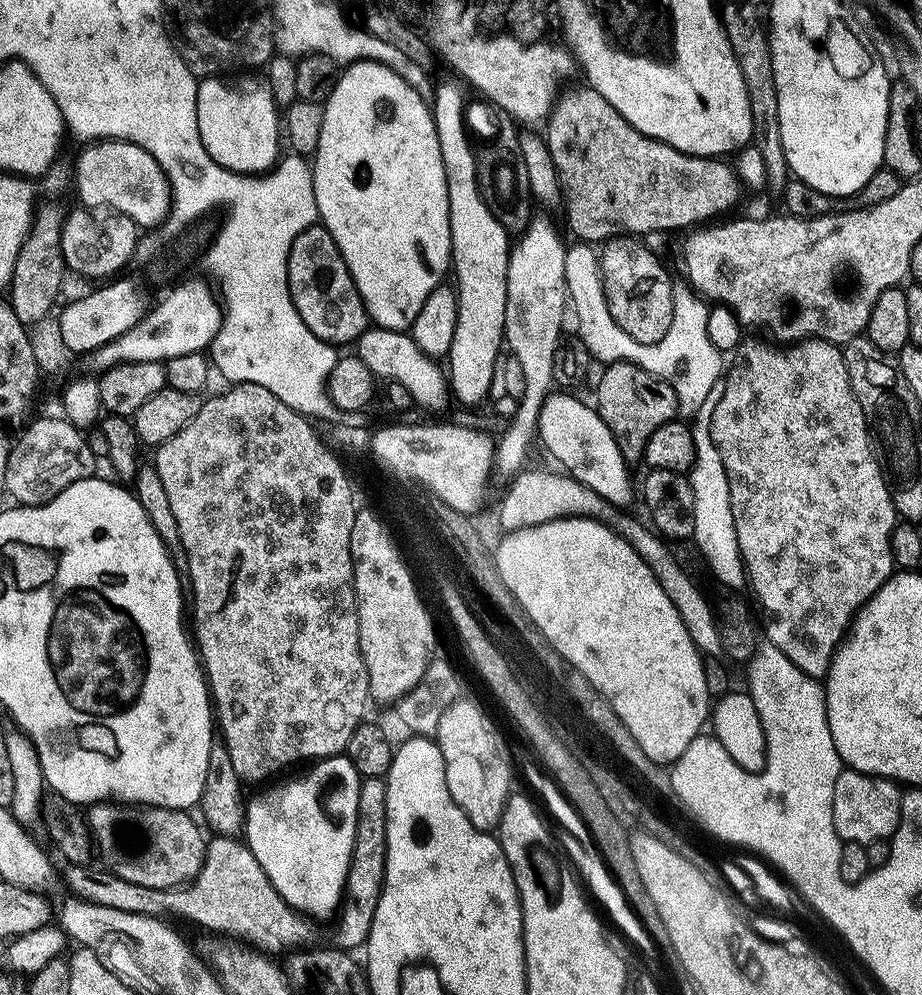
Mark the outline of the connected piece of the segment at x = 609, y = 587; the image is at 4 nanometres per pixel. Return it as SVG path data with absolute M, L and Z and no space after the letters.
M565 518L538 527L522 529L520 532L505 535L503 539L505 540L501 542L500 549L495 549L494 552L497 568L501 572L502 578L505 579L506 586L510 588L510 592L514 594L514 598L521 604L522 610L529 616L534 626L539 628L542 634L549 639L566 664L573 669L576 667L580 671L579 675L588 679L597 691L608 700L610 706L629 728L630 734L634 736L648 758L663 766L675 765L676 761L682 758L682 754L686 754L686 750L690 750L693 742L699 740L705 731L704 723L706 725L709 723L714 697L708 693L706 686L705 657L691 641L690 634L687 633L678 610L666 596L666 591L662 590L662 586L659 585L658 578L651 572L650 566L643 561L643 558L633 550L618 531L613 530L607 523L591 518Z

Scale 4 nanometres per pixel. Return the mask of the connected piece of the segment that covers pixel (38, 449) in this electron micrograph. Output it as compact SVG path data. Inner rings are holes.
M46 418L32 425L13 447L6 474L7 495L17 505L36 508L48 504L80 481L97 477L99 459L92 452L81 429L67 419ZM30 451L39 454L39 462L30 462Z

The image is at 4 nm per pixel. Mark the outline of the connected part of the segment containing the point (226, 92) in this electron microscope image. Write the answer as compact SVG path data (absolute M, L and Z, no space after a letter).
M244 74L241 80L204 80L199 81L198 90L198 130L202 134L202 146L210 158L227 172L235 172L245 178L260 178L271 173L281 159L282 148L282 112L276 103L272 87L267 79L251 80Z

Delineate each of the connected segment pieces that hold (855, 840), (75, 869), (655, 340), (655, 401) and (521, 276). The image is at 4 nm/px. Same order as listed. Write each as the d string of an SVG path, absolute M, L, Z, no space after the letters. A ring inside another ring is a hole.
M851 770L841 771L834 786L834 830L844 844L863 844L865 846L889 840L900 829L904 818L905 793L895 780L884 780L880 776L867 776Z
M216 838L213 841L213 844L211 841L207 845L204 853L204 865L199 876L183 888L177 888L170 892L159 892L142 886L134 886L130 882L122 882L111 872L101 870L96 866L72 866L67 869L69 871L68 888L72 891L69 893L83 903L106 906L110 910L122 910L126 914L142 914L143 916L158 916L161 918L182 916L205 928L208 932L221 932L224 938L235 938L237 941L265 954L276 954L279 948L304 950L315 945L312 943L316 940L317 925L309 917L295 912L280 897L278 890L274 890L270 878L266 878L266 870L262 870L262 866L258 866L258 858L254 858L254 854L248 849L247 843L236 838Z
M636 238L608 241L598 260L598 273L604 279L604 297L614 322L618 322L623 332L630 334L634 344L655 346L670 334L670 326L674 326L677 289L672 288L667 270L644 244L647 243Z
M609 364L603 371L604 377L596 388L594 407L613 432L628 464L639 465L644 459L649 438L662 426L673 423L680 416L680 400L669 384L636 364Z
M536 217L528 224L523 231L520 241L518 239L511 247L509 260L509 298L506 299L506 324L504 338L506 341L507 351L518 362L518 366L522 366L522 374L526 377L526 394L515 405L516 417L512 420L512 425L503 429L504 437L498 440L496 444L496 463L495 469L497 473L506 479L506 482L512 482L529 467L528 464L528 447L532 441L537 441L539 430L539 415L542 414L543 404L554 392L554 362L555 352L561 348L562 337L560 331L564 328L564 307L569 307L570 296L568 298L564 291L568 288L568 276L570 270L566 266L565 258L567 256L567 245L564 244L559 232L555 226L546 218ZM532 272L545 272L548 275L548 289L540 292L544 288L544 284L540 280L536 280L532 284Z

